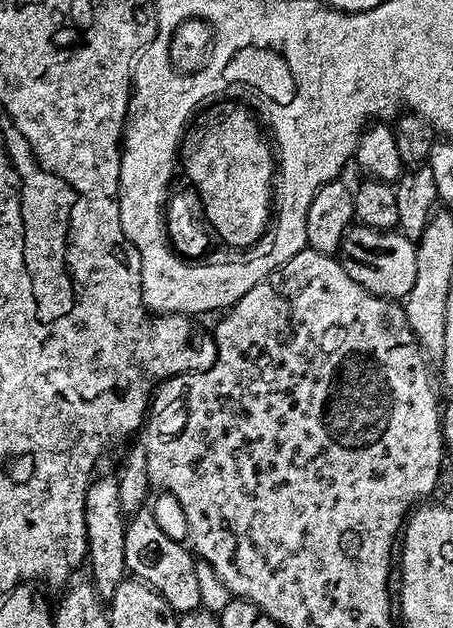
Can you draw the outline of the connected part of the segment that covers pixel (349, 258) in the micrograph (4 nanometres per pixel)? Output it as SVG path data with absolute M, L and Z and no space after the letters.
M352 225L341 240L337 257L343 263L345 272L349 272L357 284L378 298L406 298L409 288L413 288L413 279L417 276L415 242L407 239L398 229L374 230L368 226Z

